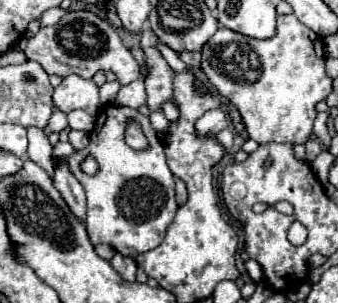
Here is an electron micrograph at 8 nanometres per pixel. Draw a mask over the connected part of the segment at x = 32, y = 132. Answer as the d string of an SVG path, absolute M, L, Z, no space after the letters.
M28 127L28 157L34 159L34 163L38 163L42 169L46 169L50 175L54 171L54 163L52 163L52 145L46 137L46 133L38 127Z

